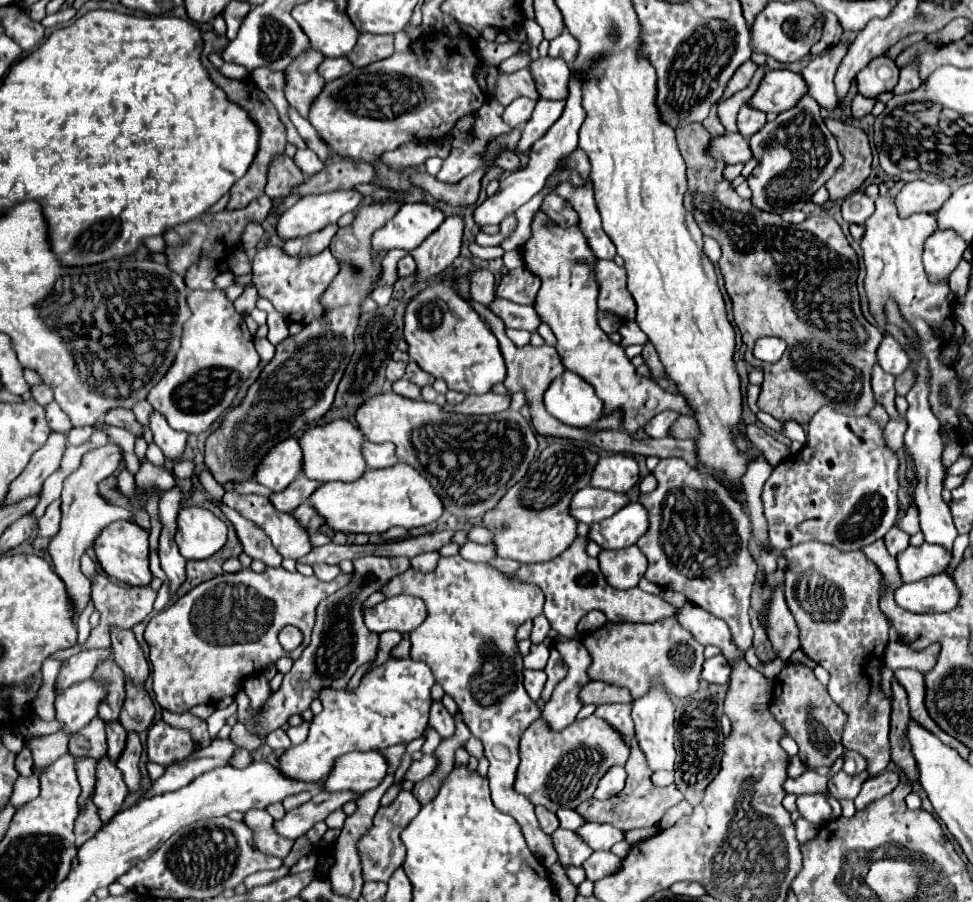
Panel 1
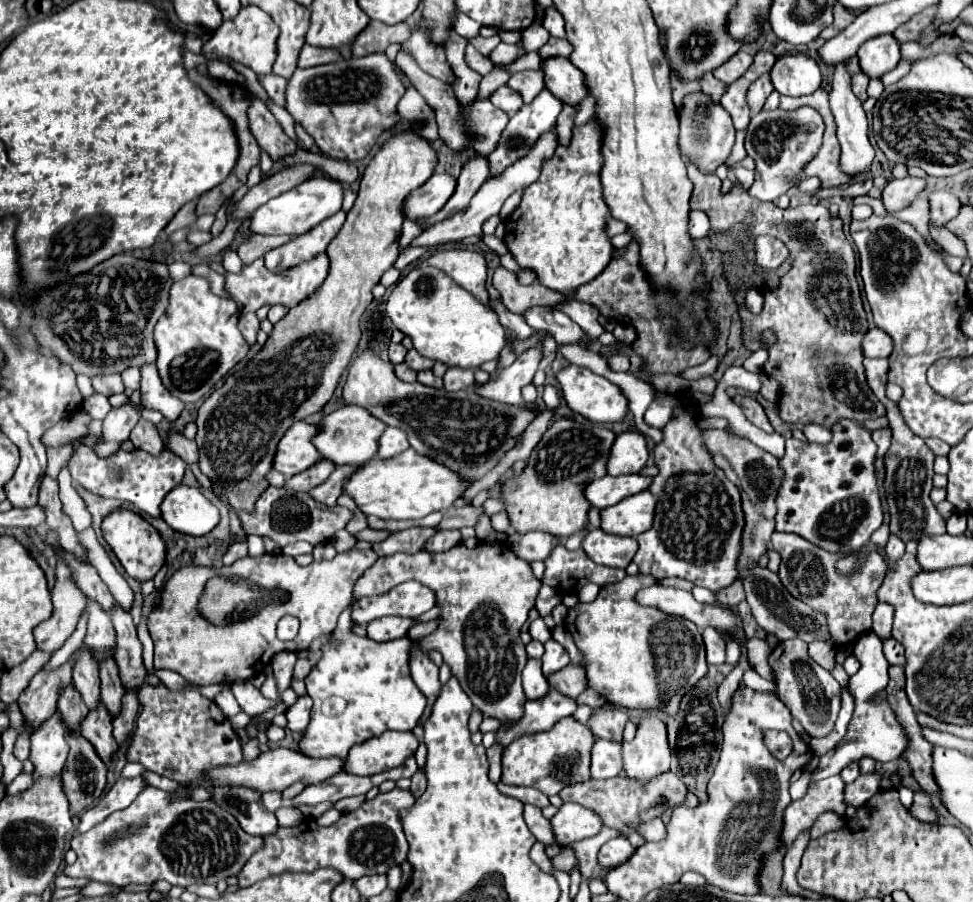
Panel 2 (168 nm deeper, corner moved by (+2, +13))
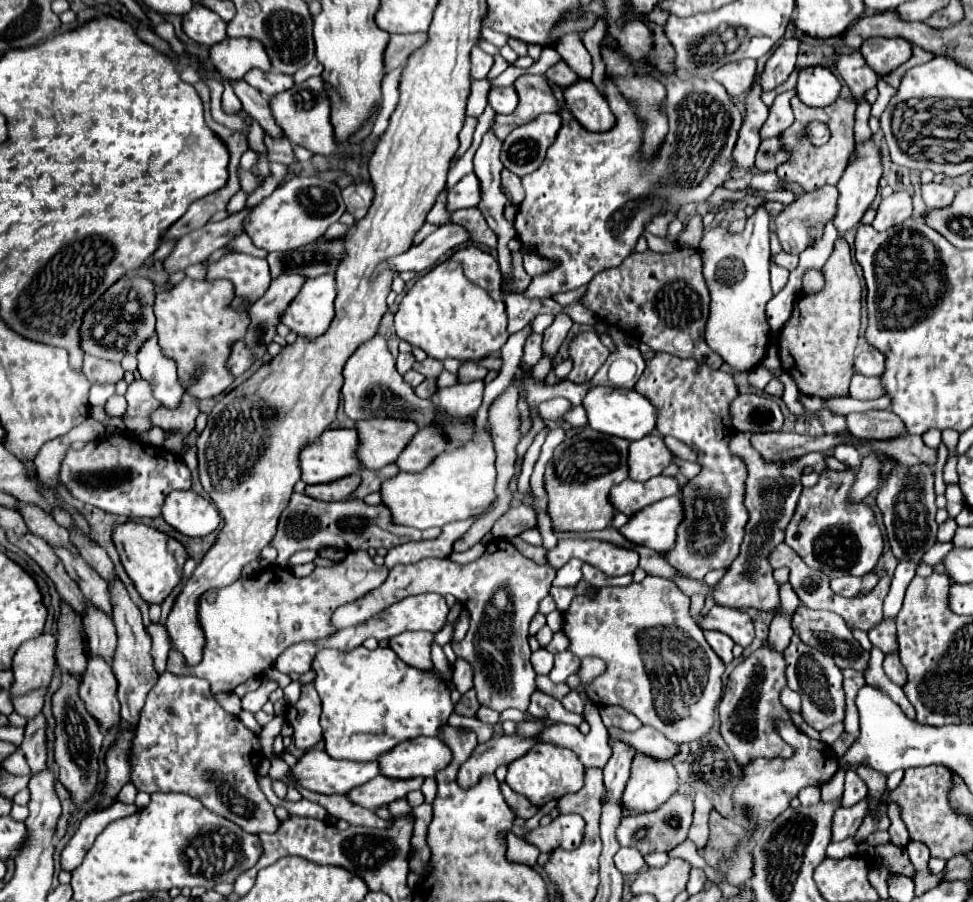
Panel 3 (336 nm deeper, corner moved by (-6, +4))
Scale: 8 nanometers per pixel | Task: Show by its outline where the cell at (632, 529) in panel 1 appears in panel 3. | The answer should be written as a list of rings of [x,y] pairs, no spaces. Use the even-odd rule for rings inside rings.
[[[681,494],[669,496],[633,514],[621,534],[633,544],[655,544],[653,550],[665,554],[673,548],[681,524]]]

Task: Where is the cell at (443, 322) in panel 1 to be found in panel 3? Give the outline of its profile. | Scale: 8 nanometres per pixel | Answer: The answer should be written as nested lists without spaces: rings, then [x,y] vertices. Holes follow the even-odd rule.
[[[467,246],[421,276],[403,296],[395,314],[395,332],[411,346],[423,348],[431,358],[479,360],[495,354],[507,342],[507,312],[499,286],[499,264],[483,248]]]

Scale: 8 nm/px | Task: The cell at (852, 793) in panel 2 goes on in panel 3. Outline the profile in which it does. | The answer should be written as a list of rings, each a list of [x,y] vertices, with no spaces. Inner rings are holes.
[[[861,800],[851,808],[843,808],[843,806],[837,808],[837,812],[833,814],[831,842],[841,842],[845,838],[851,838],[857,832],[865,814],[867,814],[867,800]]]

